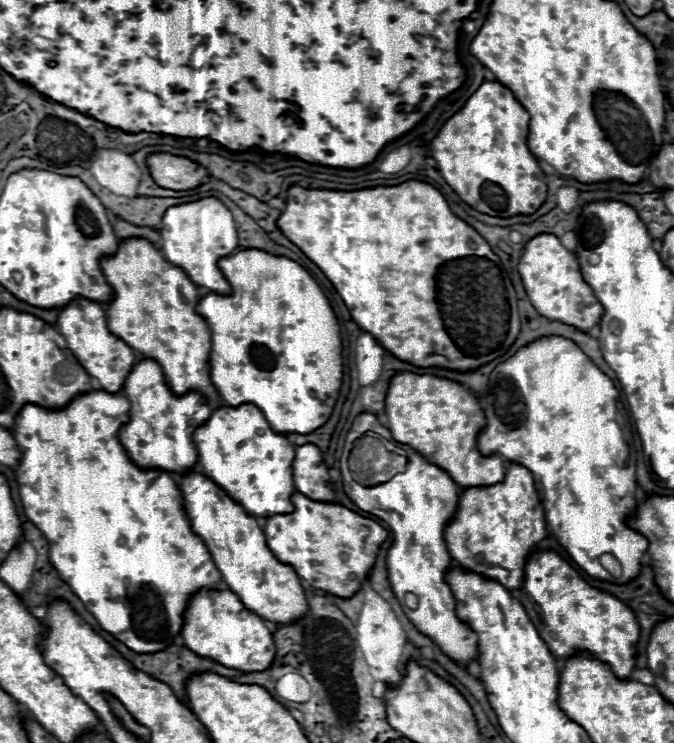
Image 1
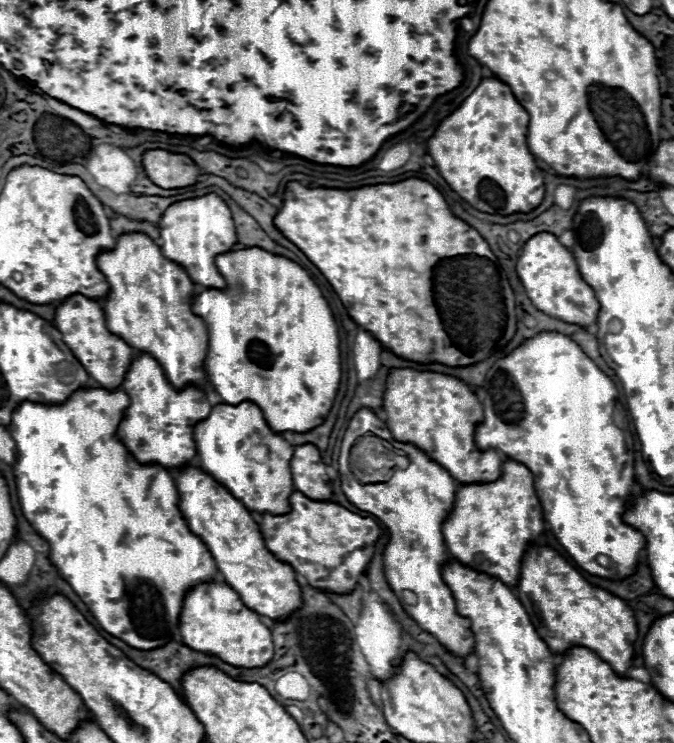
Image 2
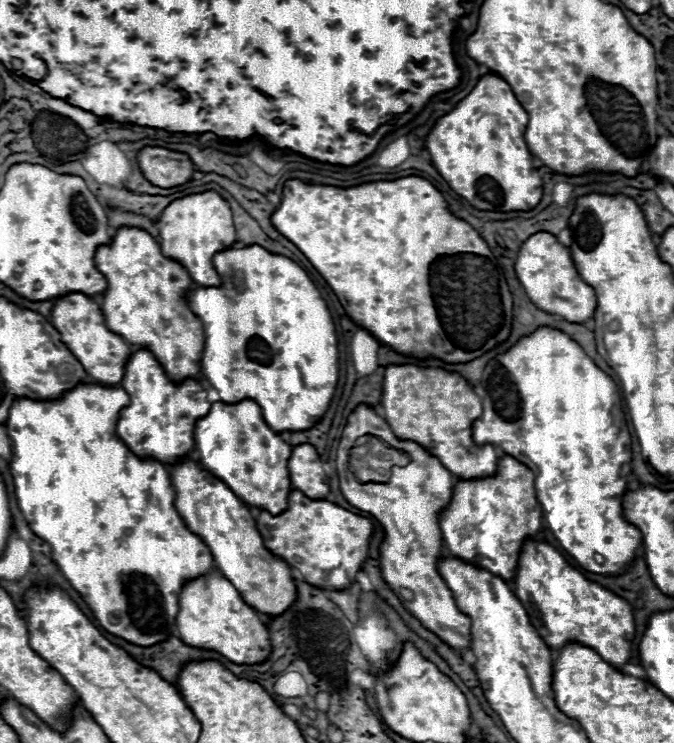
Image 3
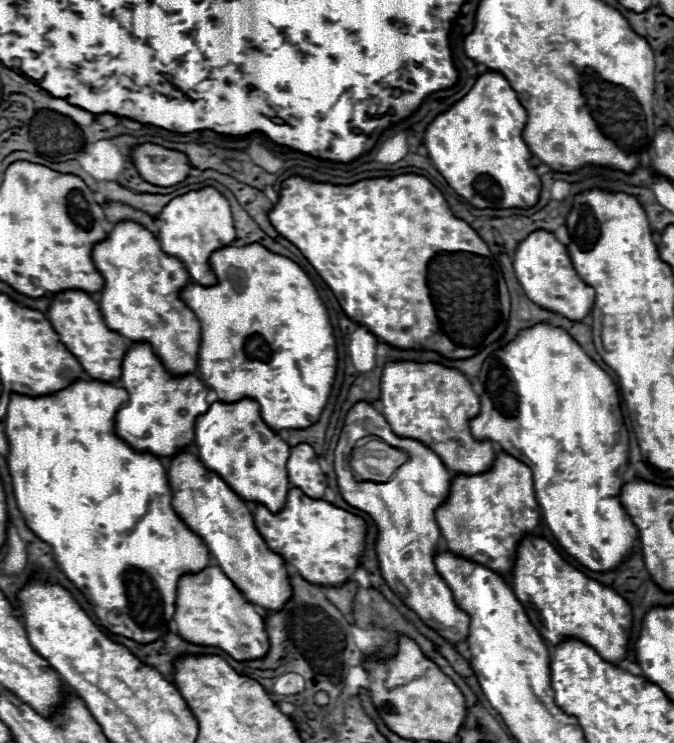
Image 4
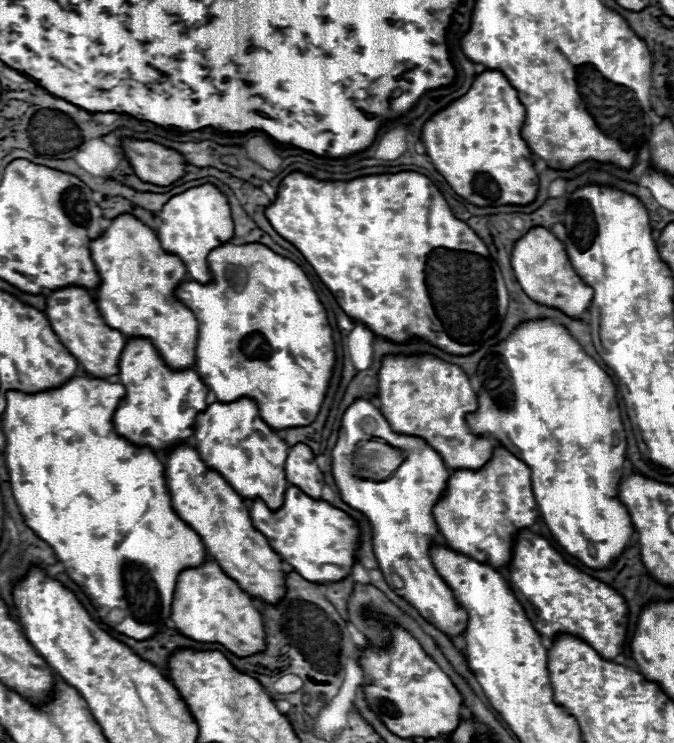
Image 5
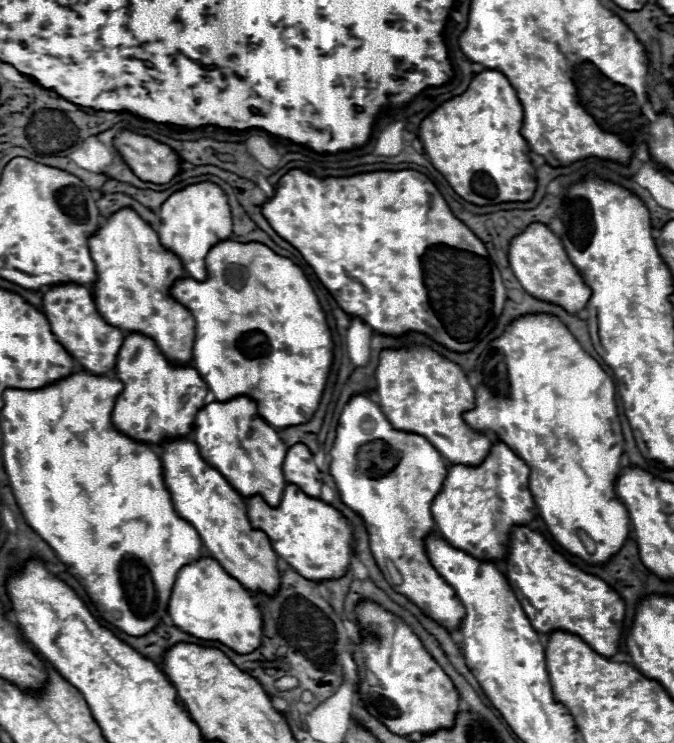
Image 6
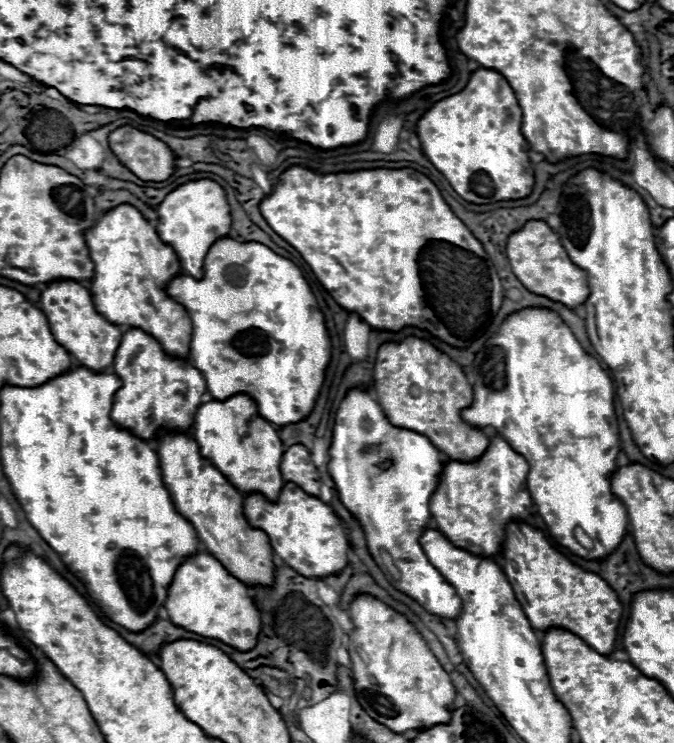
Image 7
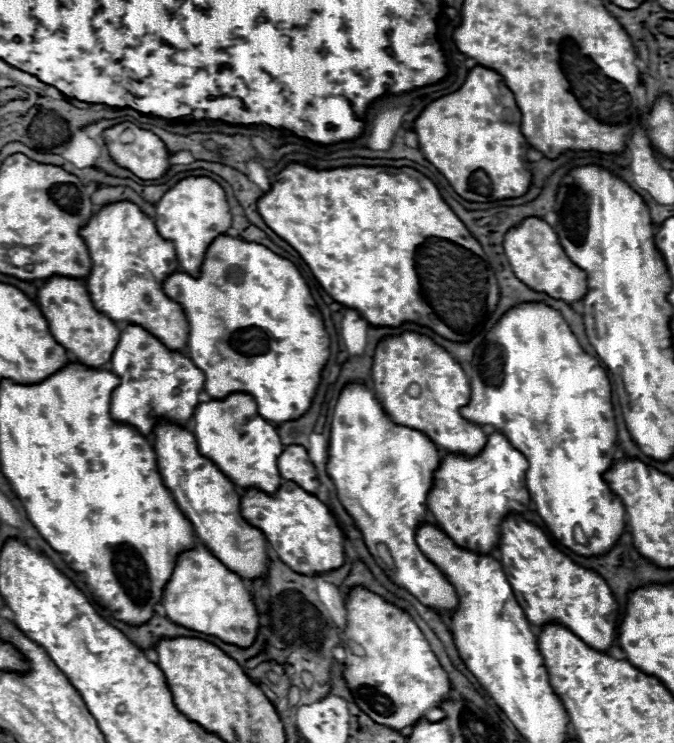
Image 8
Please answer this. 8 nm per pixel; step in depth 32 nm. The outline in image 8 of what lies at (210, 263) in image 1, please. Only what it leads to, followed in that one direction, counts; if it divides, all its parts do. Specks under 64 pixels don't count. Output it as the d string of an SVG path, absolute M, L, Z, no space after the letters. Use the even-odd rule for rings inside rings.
M186 178L178 182L172 190L168 190L162 200L156 204L156 230L164 240L172 240L176 258L180 268L190 274L198 276L200 266L204 260L204 254L208 246L214 242L216 236L226 234L232 218L230 218L230 208L226 202L226 194L222 186L210 178Z

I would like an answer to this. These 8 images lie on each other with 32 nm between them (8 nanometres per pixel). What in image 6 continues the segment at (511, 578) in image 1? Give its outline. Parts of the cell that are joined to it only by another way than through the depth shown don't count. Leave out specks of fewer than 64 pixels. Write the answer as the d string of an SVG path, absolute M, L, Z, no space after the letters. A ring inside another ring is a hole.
M500 440L492 446L488 458L480 466L476 466L476 468L450 466L444 486L432 502L432 516L436 522L436 530L444 536L444 540L450 546L454 546L478 560L490 560L494 564L506 560L512 526L528 526L532 522L532 518L536 516L536 508L534 508L536 504L532 504L532 492L528 492L528 476L530 476L528 464L524 464L524 460L520 460Z

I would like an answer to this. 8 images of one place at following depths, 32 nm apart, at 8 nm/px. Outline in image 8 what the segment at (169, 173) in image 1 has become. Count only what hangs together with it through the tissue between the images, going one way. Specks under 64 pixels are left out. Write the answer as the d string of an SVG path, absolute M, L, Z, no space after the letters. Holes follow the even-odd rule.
M124 122L104 132L110 156L142 180L164 178L170 168L170 150L148 130Z

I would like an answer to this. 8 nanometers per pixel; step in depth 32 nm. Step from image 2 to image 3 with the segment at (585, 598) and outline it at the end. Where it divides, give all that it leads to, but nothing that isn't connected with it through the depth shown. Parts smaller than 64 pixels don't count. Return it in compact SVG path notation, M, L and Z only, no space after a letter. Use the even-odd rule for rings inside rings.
M524 542L512 588L524 604L532 626L550 648L560 650L570 642L578 642L592 648L604 662L618 670L628 662L636 636L630 604L600 584L586 580L550 544Z

